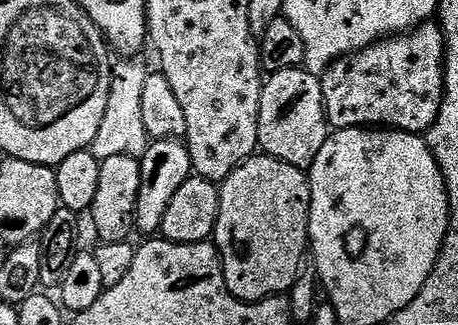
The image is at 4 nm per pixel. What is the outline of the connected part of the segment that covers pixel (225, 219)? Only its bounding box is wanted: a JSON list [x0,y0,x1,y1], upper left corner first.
[213,153,311,303]

